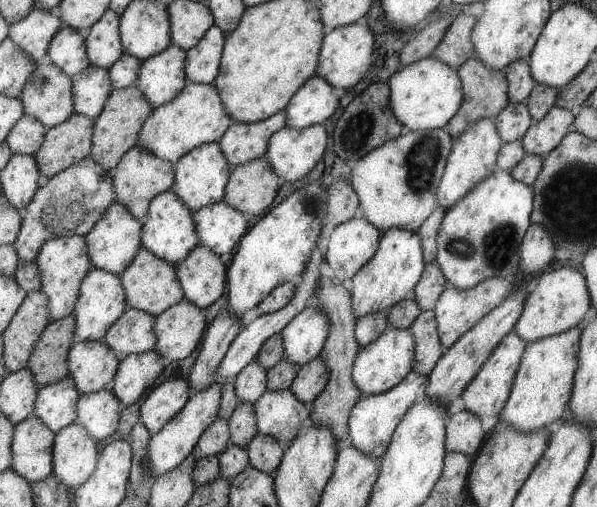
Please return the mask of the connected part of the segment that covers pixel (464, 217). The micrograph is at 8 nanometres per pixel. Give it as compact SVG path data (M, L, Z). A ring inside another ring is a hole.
M497 167L494 174L474 187L456 208L447 211L438 235L437 264L449 284L473 289L492 277L519 275L520 247L533 224L535 190Z

